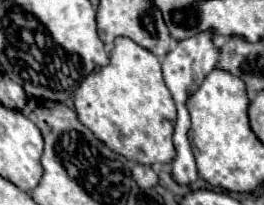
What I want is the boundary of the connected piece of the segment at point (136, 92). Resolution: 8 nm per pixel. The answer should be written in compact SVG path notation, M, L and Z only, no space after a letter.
M116 37L110 63L92 71L82 81L74 95L74 109L80 123L86 125L94 137L134 163L170 163L176 157L172 145L176 105L162 79L160 63L156 55L128 37Z

